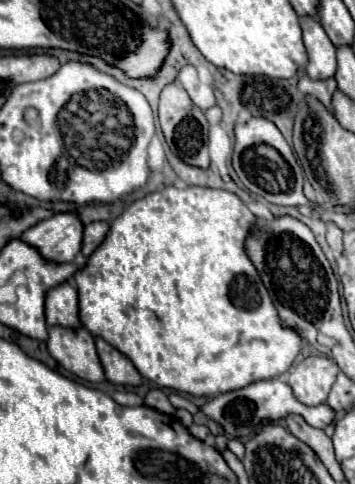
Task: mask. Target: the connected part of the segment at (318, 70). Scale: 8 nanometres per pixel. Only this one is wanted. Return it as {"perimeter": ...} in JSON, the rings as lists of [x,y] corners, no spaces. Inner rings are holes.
{"perimeter":[[[314,16],[300,18],[302,38],[308,54],[306,72],[310,78],[330,78],[336,72],[336,46]]]}

